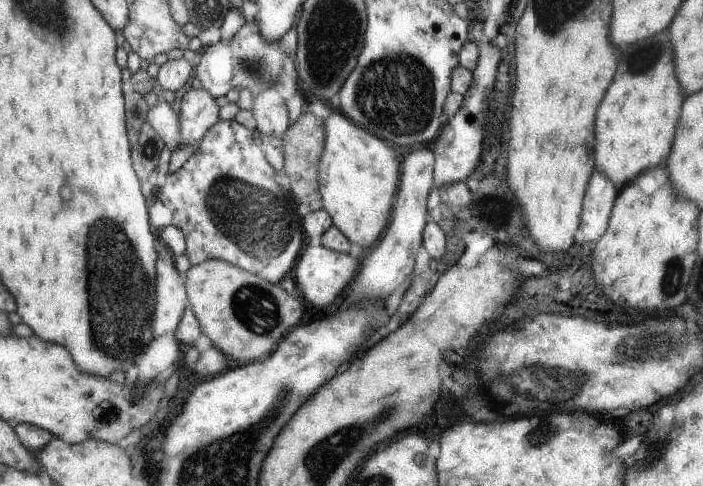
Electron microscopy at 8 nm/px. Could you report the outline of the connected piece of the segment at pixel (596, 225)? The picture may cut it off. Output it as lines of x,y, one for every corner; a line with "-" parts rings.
593,172
581,214
580,232
584,242
598,241
608,231
618,194
617,186
604,173

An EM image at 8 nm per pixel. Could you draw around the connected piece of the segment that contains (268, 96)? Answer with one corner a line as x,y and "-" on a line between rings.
274,87
253,96
250,112
256,121
255,130
261,137
281,137
290,125
286,102

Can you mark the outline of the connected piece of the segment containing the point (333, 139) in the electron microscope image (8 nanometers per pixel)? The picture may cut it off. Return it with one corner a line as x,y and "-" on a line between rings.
329,106
330,114
324,118
325,122
325,147
320,163
320,192
324,199
324,210
330,214
333,225
341,230
355,246
372,246
380,234
389,227
390,212
394,194
398,189
400,178
400,156
398,152
388,146
384,140
368,133
363,127
354,123
350,118
342,116
340,110

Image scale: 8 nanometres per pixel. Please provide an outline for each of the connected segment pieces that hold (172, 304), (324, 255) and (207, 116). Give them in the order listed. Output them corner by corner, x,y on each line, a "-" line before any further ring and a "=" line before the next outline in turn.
162,254
157,262
158,307
152,320
154,338
175,332
189,305
185,280
178,272
172,258
=
307,245
305,252
302,252
301,259
294,264
292,278
296,284
296,291
302,299
312,302
314,306
328,306
332,300
336,300
338,294
342,294
342,290
346,290
356,270
358,270
358,260
352,258
350,253
340,253
322,246
=
204,88
185,89
180,107
180,140
178,146
193,145
206,136
214,124
220,121
220,109

